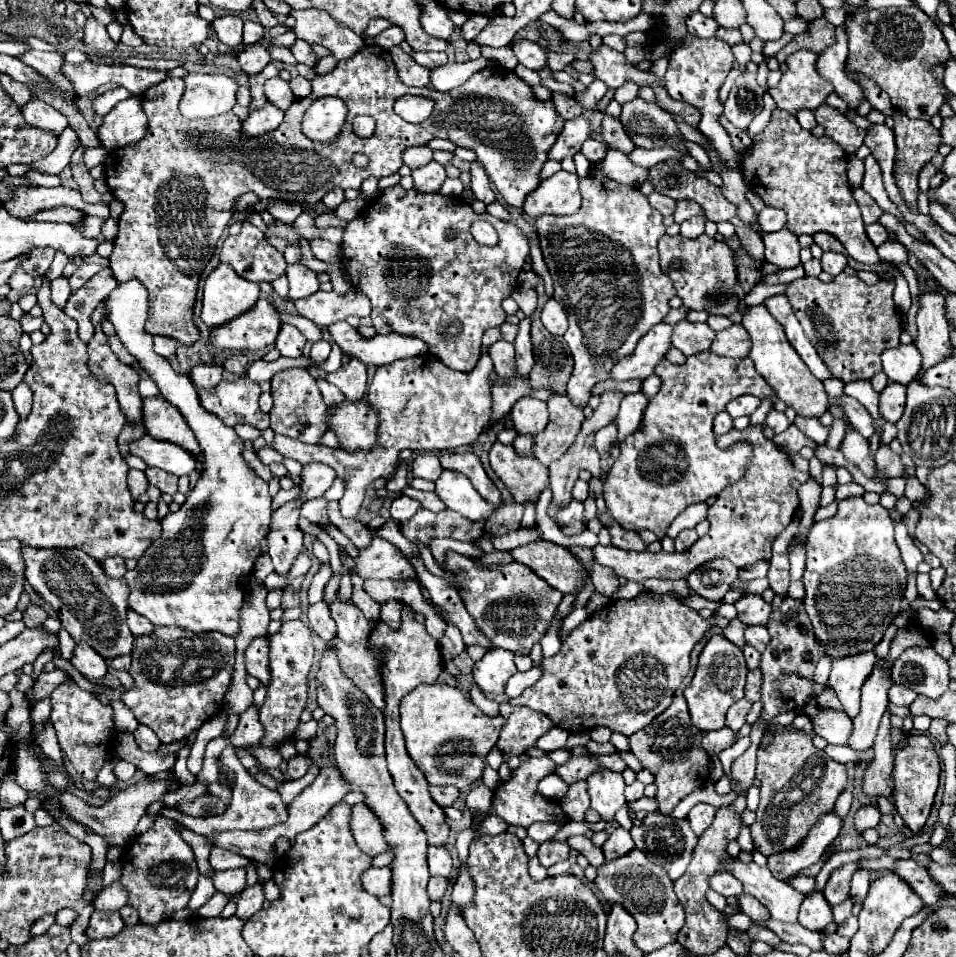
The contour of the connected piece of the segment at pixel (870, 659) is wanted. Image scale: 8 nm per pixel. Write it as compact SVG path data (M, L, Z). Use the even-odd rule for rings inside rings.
M862 652L860 656L844 656L840 660L832 660L832 672L828 680L828 688L836 692L846 714L854 718L860 708L860 688L866 676L872 672L876 664L874 652Z

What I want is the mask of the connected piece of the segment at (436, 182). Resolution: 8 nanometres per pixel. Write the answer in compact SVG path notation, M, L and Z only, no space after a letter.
M432 160L426 166L412 170L412 178L414 178L414 188L418 192L436 192L446 180L446 170L442 164Z

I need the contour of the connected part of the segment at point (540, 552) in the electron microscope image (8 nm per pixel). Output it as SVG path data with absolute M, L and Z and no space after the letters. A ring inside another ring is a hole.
M536 540L510 552L516 562L524 562L540 578L562 594L580 594L590 582L588 568L568 548L554 542Z

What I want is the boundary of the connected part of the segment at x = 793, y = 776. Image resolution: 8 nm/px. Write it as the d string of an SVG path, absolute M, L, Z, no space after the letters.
M784 728L774 734L774 740L768 748L758 752L756 778L762 782L762 786L756 822L750 826L752 842L754 848L764 856L774 856L776 852L796 848L796 844L808 836L812 824L816 824L822 814L834 810L838 796L846 788L846 766L814 748L808 734Z

